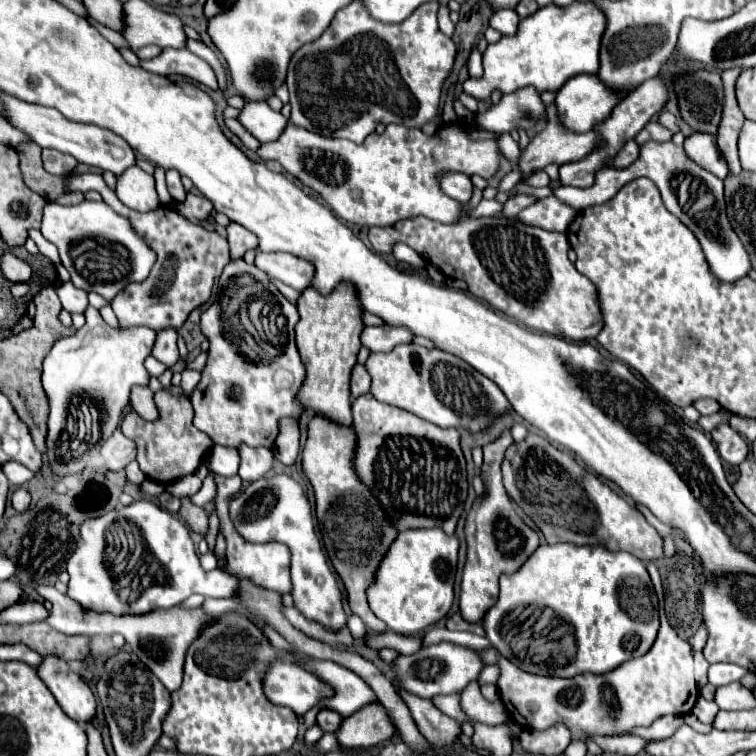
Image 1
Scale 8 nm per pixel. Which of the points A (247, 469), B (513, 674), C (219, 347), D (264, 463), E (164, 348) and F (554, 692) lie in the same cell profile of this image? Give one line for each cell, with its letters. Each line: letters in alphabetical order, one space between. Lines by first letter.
A D
B F
C
E

